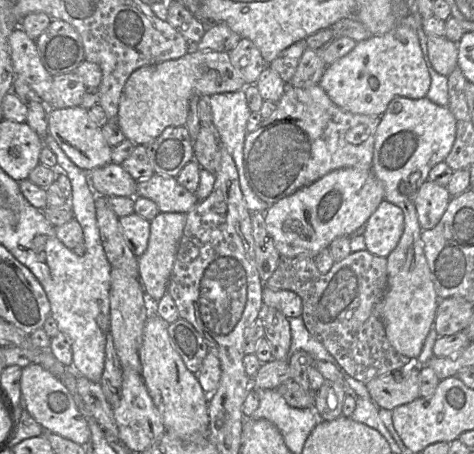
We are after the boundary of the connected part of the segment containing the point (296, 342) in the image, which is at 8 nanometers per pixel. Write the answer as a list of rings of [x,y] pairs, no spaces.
[[[288,318],[291,329],[291,346],[289,357],[298,351],[305,351],[313,356],[314,360],[321,360],[337,364],[337,367],[347,376],[350,376],[335,360],[335,358],[326,350],[326,348],[317,341],[305,327],[303,318]]]

